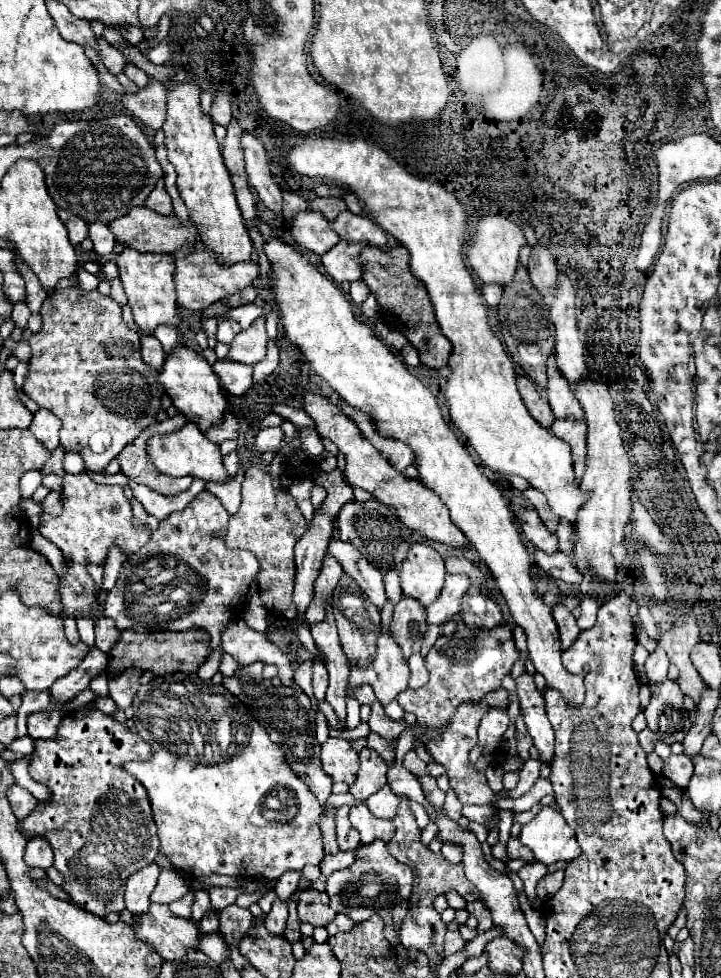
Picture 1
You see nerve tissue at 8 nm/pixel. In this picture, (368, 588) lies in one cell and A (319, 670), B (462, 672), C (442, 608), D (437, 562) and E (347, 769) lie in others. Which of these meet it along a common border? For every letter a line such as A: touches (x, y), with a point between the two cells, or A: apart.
A: apart
B: apart
C: apart
D: apart
E: apart

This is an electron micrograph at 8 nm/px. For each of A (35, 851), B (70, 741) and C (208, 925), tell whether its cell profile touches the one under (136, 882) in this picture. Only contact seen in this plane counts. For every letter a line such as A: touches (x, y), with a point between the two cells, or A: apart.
A: apart
B: touches (128, 878)
C: apart

